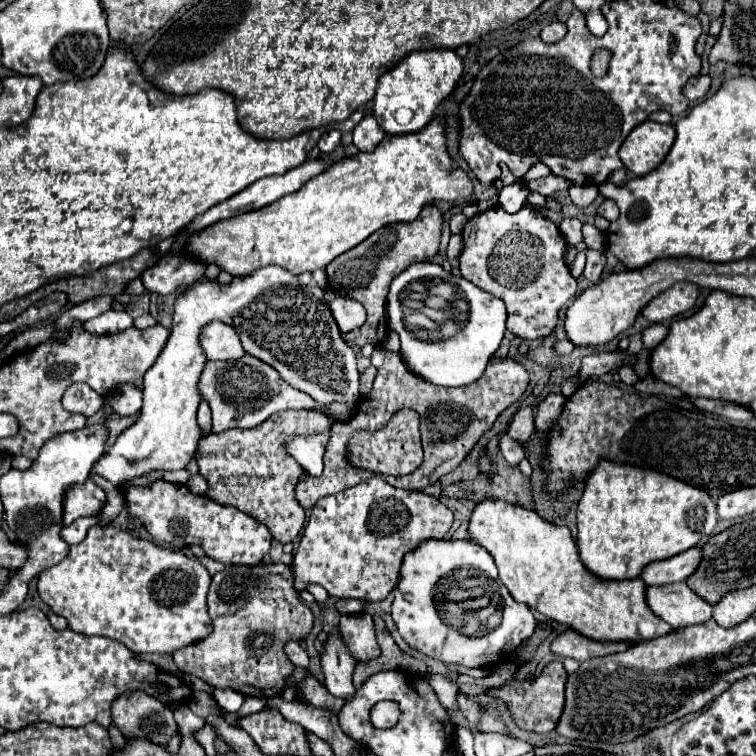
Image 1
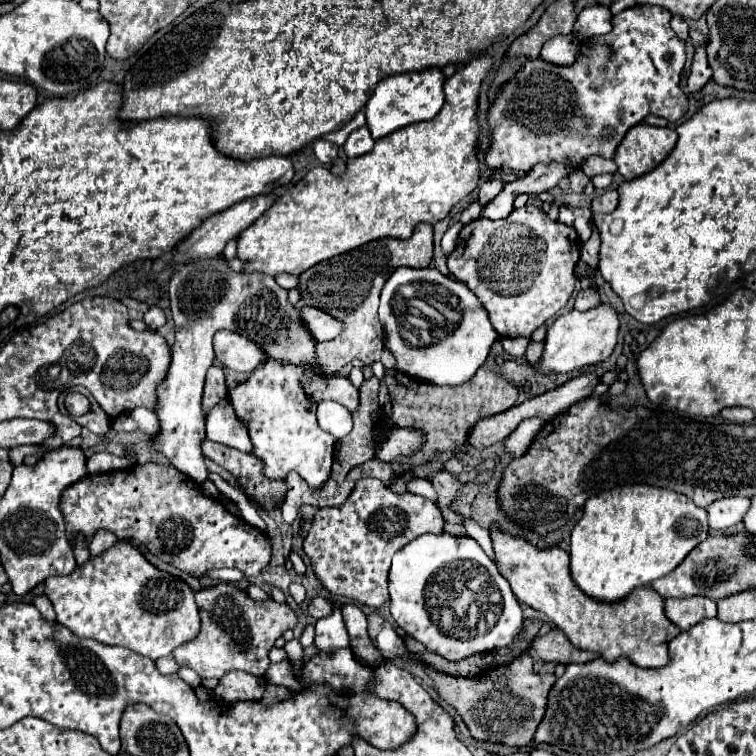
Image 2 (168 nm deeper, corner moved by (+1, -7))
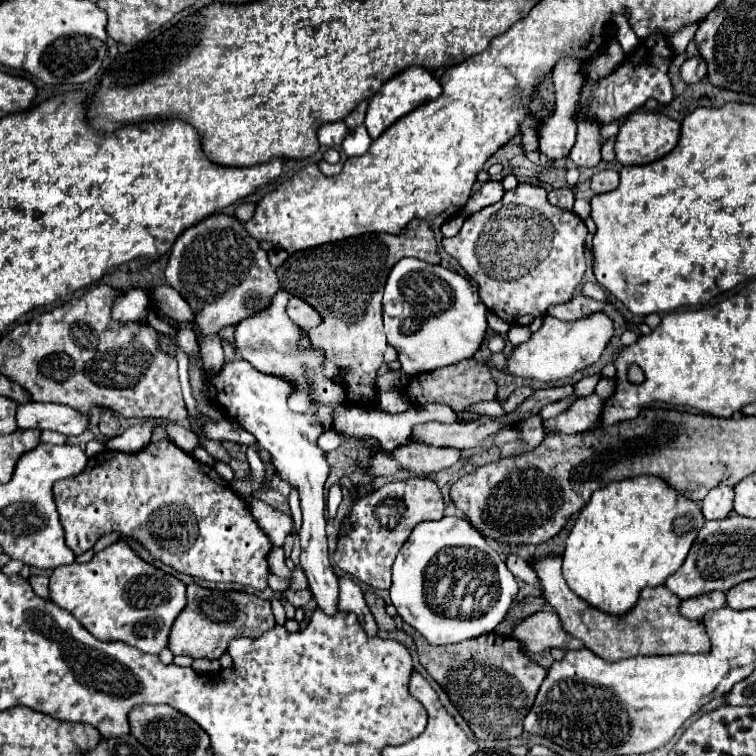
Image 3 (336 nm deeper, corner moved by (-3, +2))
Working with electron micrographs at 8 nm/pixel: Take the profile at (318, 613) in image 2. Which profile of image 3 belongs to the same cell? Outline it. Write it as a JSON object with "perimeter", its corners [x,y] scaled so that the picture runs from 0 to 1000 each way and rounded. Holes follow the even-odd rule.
{"perimeter":[[[381,778],[381,780],[376,780],[373,783],[373,788],[376,788],[376,794],[378,796],[384,796],[386,802],[392,802],[392,804],[399,804],[399,802],[405,802],[407,796],[410,796],[410,791],[413,791],[413,783],[410,780],[397,780],[397,783],[386,783],[386,778]]]}

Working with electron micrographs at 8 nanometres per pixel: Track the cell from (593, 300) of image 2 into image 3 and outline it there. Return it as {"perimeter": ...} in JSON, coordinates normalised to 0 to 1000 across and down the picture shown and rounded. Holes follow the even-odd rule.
{"perimeter":[[[767,389],[767,392],[759,392],[757,399],[751,399],[746,405],[728,405],[725,415],[738,423],[765,423],[765,421],[780,418],[786,413],[794,413],[796,407],[799,407],[799,399],[788,399],[788,397],[780,397]]]}

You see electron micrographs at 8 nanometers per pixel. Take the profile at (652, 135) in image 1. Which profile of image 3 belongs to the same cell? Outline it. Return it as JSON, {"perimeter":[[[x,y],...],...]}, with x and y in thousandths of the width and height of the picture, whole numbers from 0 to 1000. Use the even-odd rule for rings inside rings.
{"perimeter":[[[836,148],[825,164],[820,167],[820,175],[815,180],[815,212],[823,220],[833,217],[860,217],[876,206],[881,206],[899,183],[899,164],[873,148]]]}

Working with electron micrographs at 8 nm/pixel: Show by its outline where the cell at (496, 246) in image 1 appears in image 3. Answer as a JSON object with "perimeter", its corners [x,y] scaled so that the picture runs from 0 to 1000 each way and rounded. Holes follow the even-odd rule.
{"perimeter":[[[693,241],[693,243],[685,243],[680,251],[672,251],[672,254],[664,259],[661,267],[656,267],[656,270],[651,270],[651,272],[643,272],[643,275],[638,275],[635,280],[619,286],[616,294],[614,294],[614,299],[608,302],[608,307],[606,307],[601,315],[587,315],[587,317],[585,317],[585,325],[587,325],[587,331],[590,331],[598,341],[603,341],[603,344],[608,347],[608,352],[619,360],[619,365],[632,376],[635,397],[638,397],[638,402],[640,402],[648,413],[653,413],[656,418],[661,418],[661,421],[669,423],[672,429],[701,429],[706,421],[722,418],[725,405],[730,405],[730,402],[749,402],[749,399],[757,397],[759,384],[762,384],[762,378],[770,373],[770,365],[772,365],[772,357],[775,357],[775,344],[772,344],[772,315],[775,315],[775,310],[778,310],[778,304],[775,304],[775,299],[770,296],[770,288],[767,288],[767,286],[762,286],[759,280],[743,280],[741,275],[730,272],[730,270],[722,265],[722,249]]]}

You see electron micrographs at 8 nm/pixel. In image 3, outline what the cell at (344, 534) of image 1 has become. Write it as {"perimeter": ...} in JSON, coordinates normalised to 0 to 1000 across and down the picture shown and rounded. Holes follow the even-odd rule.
{"perimeter":[[[540,632],[532,638],[513,638],[505,646],[474,659],[463,677],[466,701],[450,706],[442,743],[468,765],[484,770],[497,780],[516,778],[519,743],[553,690],[582,688],[587,683],[587,661],[582,646],[571,632]]]}

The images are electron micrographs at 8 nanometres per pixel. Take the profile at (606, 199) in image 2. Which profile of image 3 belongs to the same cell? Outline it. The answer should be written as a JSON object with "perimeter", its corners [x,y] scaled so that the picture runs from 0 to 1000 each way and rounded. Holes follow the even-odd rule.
{"perimeter":[[[794,225],[783,233],[783,251],[786,257],[799,257],[807,254],[817,246],[817,228],[815,225]]]}

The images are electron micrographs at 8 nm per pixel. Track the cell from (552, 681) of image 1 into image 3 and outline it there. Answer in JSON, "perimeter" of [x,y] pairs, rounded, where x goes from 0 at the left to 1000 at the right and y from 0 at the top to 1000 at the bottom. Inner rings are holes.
{"perimeter":[[[521,815],[521,820],[526,831],[537,833],[548,844],[556,878],[590,913],[595,929],[606,937],[630,976],[669,979],[690,971],[693,947],[704,937],[709,913],[722,897],[722,886],[690,865],[683,847],[672,844],[672,852],[667,852],[667,841],[646,836],[606,852],[571,854],[553,839],[553,833],[532,823],[526,815]]]}

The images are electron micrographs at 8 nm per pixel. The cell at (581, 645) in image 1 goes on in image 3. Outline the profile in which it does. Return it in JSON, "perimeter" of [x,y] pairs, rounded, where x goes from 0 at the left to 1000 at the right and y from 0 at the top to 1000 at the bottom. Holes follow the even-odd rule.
{"perimeter":[[[714,807],[690,823],[677,836],[677,844],[688,849],[693,865],[706,865],[717,862],[722,857],[746,857],[746,860],[762,860],[770,857],[772,852],[754,841],[741,825],[738,825],[738,812],[735,810],[722,810]]]}

